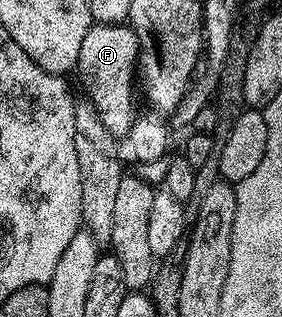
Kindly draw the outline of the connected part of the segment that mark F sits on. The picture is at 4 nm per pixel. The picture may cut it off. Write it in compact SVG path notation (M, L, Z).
M126 22L95 23L89 33L85 33L85 41L81 41L77 76L83 82L86 102L97 109L101 125L105 125L105 129L120 141L130 136L137 118L135 107L131 104L131 77L134 73L136 76L140 55L140 37Z

